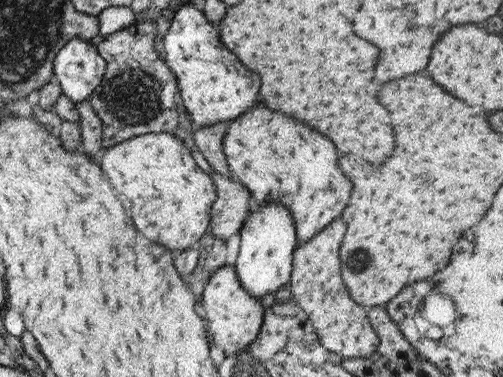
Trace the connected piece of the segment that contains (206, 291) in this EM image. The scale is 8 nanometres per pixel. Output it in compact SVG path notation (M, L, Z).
M224 265L210 275L203 287L202 306L211 344L221 348L225 357L235 356L237 352L241 352L241 348L253 342L263 322L264 309L259 304L259 298L245 294L233 266Z

